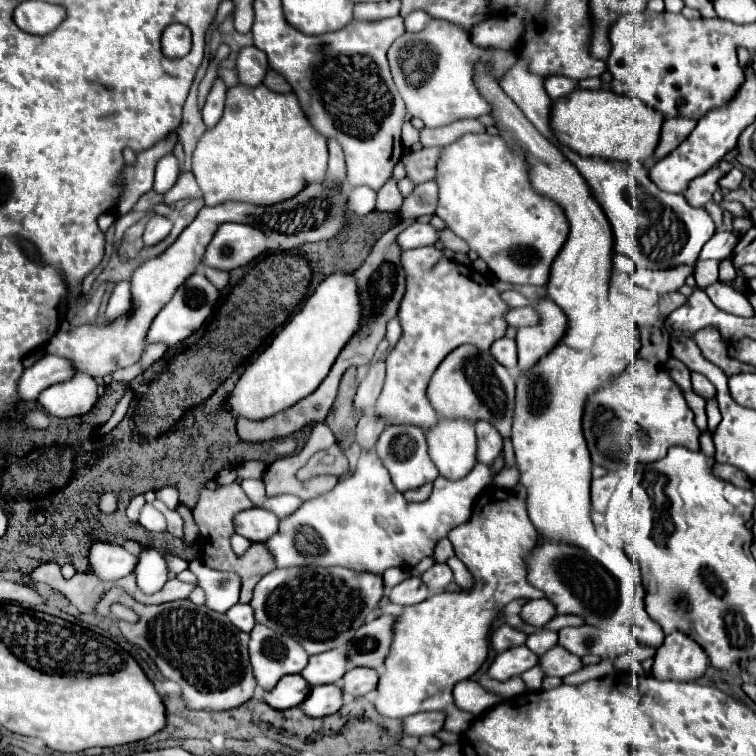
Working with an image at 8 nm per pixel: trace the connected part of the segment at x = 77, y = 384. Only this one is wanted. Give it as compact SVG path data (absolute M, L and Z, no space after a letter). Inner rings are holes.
M79 374L67 382L45 388L37 402L43 410L57 418L71 418L87 414L97 400L97 384L91 376Z

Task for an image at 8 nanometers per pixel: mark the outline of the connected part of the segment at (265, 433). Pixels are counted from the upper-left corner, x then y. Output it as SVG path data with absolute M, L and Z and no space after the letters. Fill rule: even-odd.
M329 376L329 396L319 396L317 390L299 400L299 404L291 406L289 410L283 410L271 418L251 422L251 420L237 420L237 434L245 442L271 442L277 438L285 438L297 430L301 430L307 424L319 424L325 420L327 412L331 410L331 404L337 396L341 376Z

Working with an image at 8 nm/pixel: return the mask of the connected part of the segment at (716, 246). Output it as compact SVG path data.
M715 232L707 242L705 246L701 248L701 254L699 258L705 260L705 258L713 258L713 260L725 260L731 256L733 252L733 246L737 244L737 236L733 232Z

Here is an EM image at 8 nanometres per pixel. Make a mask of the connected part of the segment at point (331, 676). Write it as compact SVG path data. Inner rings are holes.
M329 650L317 656L309 656L309 664L301 672L301 676L307 680L309 686L323 686L339 684L345 672L347 672L345 654L339 650Z

